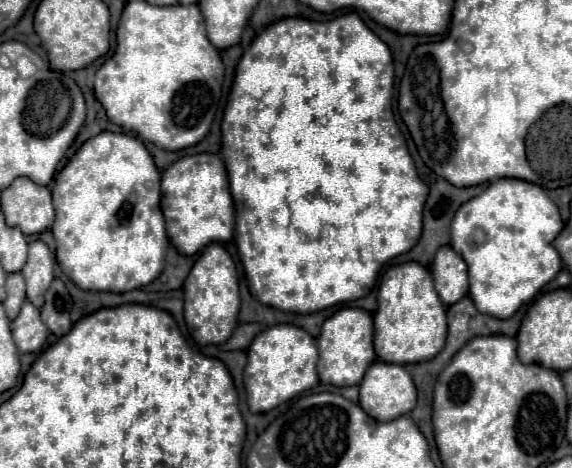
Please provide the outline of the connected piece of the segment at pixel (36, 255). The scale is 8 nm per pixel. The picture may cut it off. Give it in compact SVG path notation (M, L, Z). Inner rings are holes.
M35 240L29 244L27 262L21 270L27 282L27 300L33 302L37 308L43 306L43 294L53 280L53 256L45 242Z

